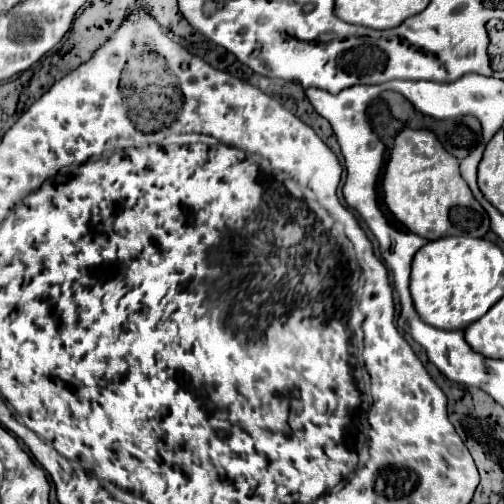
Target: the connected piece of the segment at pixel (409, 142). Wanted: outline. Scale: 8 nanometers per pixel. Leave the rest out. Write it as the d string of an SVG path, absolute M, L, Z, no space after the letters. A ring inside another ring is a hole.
M404 128L390 152L390 162L382 178L384 202L388 210L414 234L436 240L444 236L482 238L490 228L490 218L462 180L458 160L446 152L430 130Z

